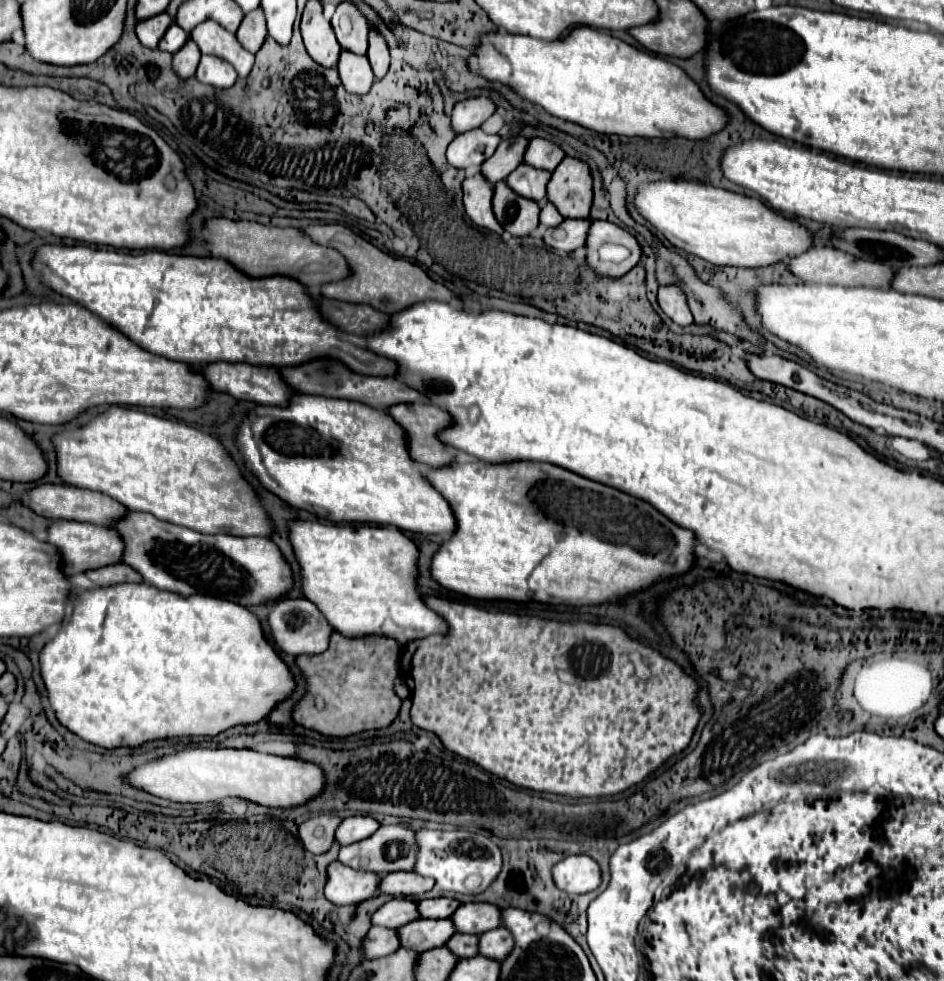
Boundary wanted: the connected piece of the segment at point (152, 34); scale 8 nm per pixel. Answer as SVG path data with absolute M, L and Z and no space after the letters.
M159 13L155 17L139 21L137 23L137 37L139 37L141 45L149 47L149 49L157 49L157 45L163 39L169 25L171 25L171 19L165 13Z

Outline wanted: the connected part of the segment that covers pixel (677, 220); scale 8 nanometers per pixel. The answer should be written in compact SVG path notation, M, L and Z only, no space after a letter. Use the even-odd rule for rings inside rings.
M647 181L643 183L637 193L635 193L635 199L633 199L633 205L637 209L637 213L641 217L645 217L657 231L663 233L663 237L677 249L683 249L685 253L691 253L691 255L697 255L713 265L735 265L735 267L767 267L767 265L773 265L773 263L779 263L785 259L785 255L797 255L797 251L805 251L805 247L811 247L811 233L807 229L803 229L799 223L795 221L789 221L785 219L783 215L771 211L769 207L765 207L759 199L753 199L753 197L745 197L745 195L739 195L739 193L731 193L731 191L725 191L725 189L719 189L719 187L713 187L713 185L703 185L703 183L697 183L697 181Z

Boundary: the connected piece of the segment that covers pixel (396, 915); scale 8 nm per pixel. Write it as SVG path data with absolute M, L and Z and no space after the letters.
M391 899L373 913L371 923L379 925L379 927L387 927L387 929L397 929L397 927L401 927L401 925L413 921L413 919L419 919L417 907L415 907L413 901Z

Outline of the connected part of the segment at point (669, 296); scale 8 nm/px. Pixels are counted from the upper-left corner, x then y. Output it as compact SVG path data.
M661 287L657 301L659 301L661 311L667 317L671 317L677 325L687 327L693 323L693 315L685 303L685 295L681 295L681 291L677 291L677 287Z

